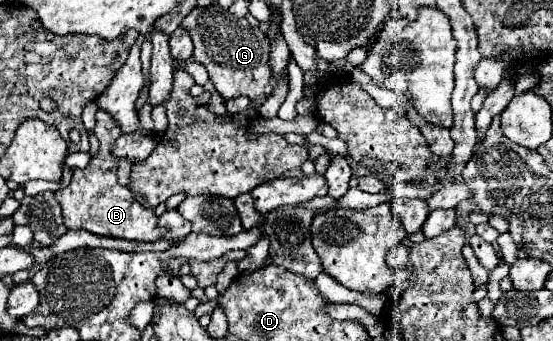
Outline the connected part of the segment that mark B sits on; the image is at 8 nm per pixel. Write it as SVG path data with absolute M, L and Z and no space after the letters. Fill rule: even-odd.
M103 109L97 111L97 125L95 125L93 133L99 139L97 155L93 155L93 159L89 161L89 165L85 169L73 169L71 183L67 187L55 191L55 197L57 197L57 201L59 201L61 209L63 209L65 227L73 229L73 231L85 229L85 231L89 231L93 235L117 237L117 239L127 239L127 241L145 241L147 243L147 241L161 239L167 233L167 229L157 225L155 211L143 207L141 203L137 203L133 199L133 193L125 185L121 185L117 181L119 159L113 157L111 145L121 135L121 129L117 129L113 117L109 117L109 113L105 113ZM87 199L89 199L89 203L87 203Z

